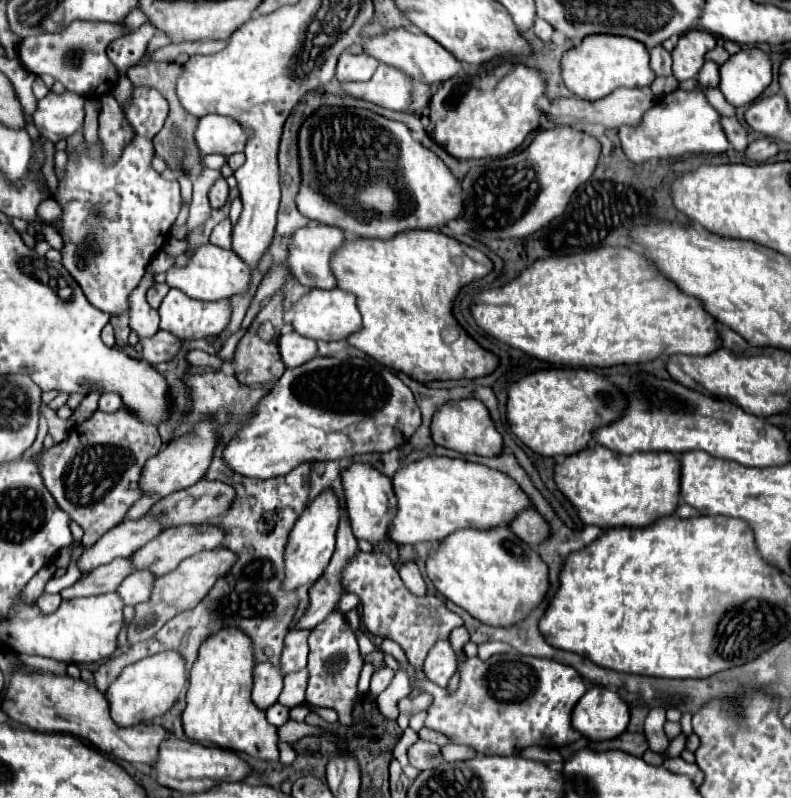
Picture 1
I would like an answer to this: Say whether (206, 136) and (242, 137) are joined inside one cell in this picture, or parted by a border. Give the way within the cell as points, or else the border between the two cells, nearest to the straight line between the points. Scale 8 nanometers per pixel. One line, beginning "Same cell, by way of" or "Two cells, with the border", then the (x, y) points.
Same cell, by way of (206, 135)

